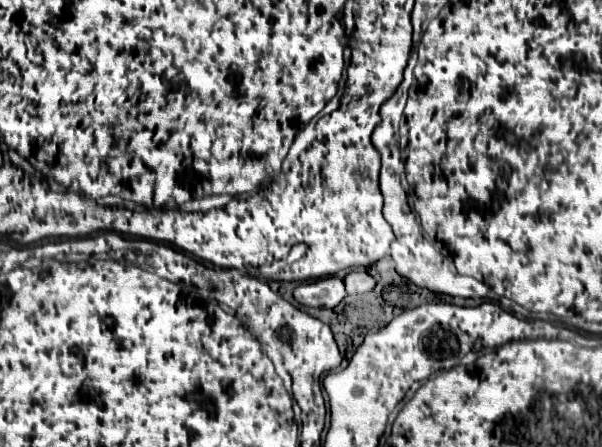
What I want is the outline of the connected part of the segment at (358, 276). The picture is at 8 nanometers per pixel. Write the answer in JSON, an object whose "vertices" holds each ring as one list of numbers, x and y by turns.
{"vertices":[[354,270,344,278,344,284,346,284,348,294,364,294,374,288,376,280,364,270]]}

